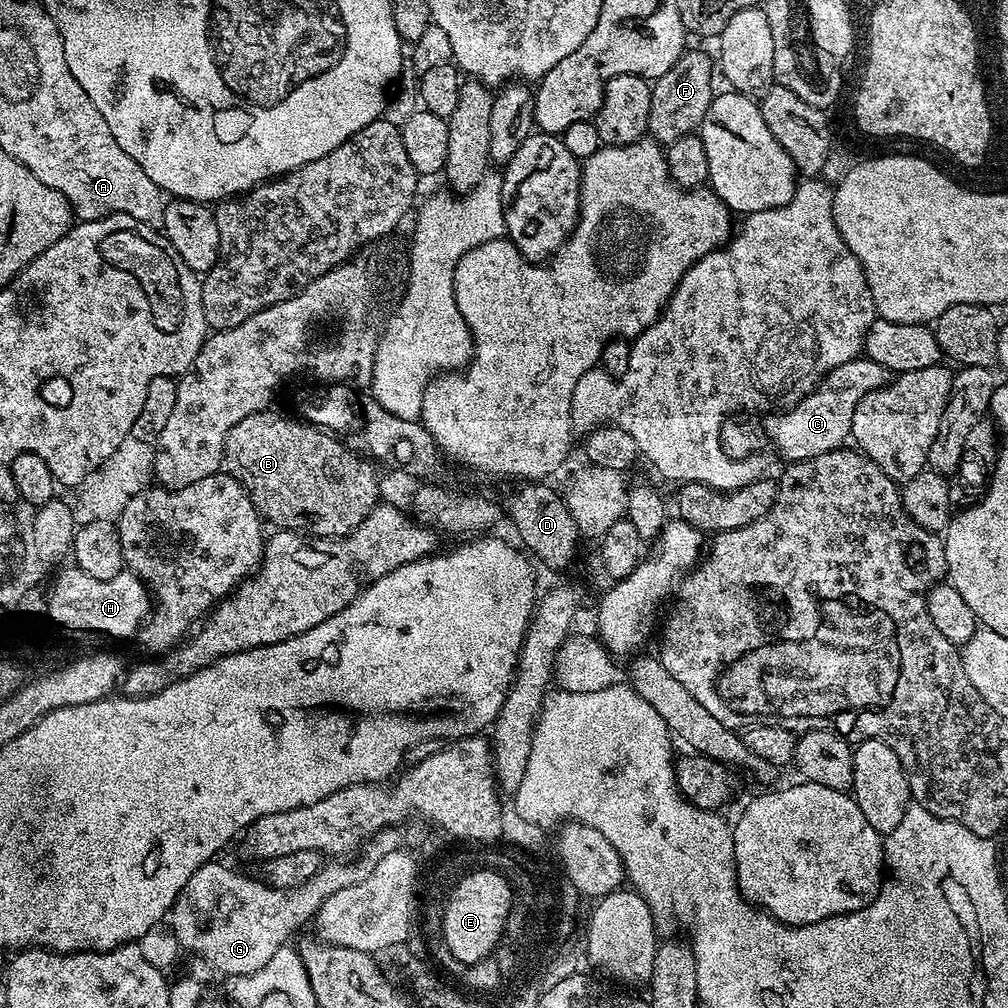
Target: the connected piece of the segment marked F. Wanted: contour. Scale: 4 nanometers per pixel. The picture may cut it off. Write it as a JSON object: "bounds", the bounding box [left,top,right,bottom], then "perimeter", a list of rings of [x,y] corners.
{"bounds":[647,51,714,146],"perimeter":[[[685,51],[684,55],[666,70],[666,74],[652,84],[650,98],[650,118],[647,135],[661,146],[678,142],[686,134],[696,132],[706,118],[706,110],[710,110],[714,89],[712,89],[712,72],[714,76],[714,60],[704,52]]]}

